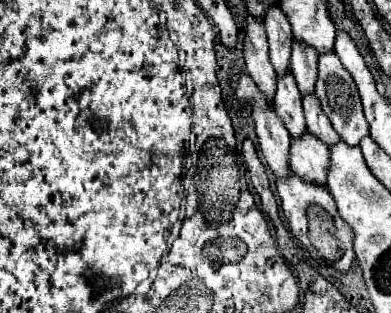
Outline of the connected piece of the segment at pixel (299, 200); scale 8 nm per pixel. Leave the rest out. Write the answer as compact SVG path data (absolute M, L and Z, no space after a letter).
M295 176L287 178L287 182L277 182L277 190L281 196L281 208L287 218L291 234L297 236L297 240L311 252L311 258L321 264L323 260L317 256L317 250L311 246L307 236L307 208L311 204L317 204L333 216L337 226L347 226L337 212L335 200L327 190L319 190L319 186L307 186L305 182L299 182Z

